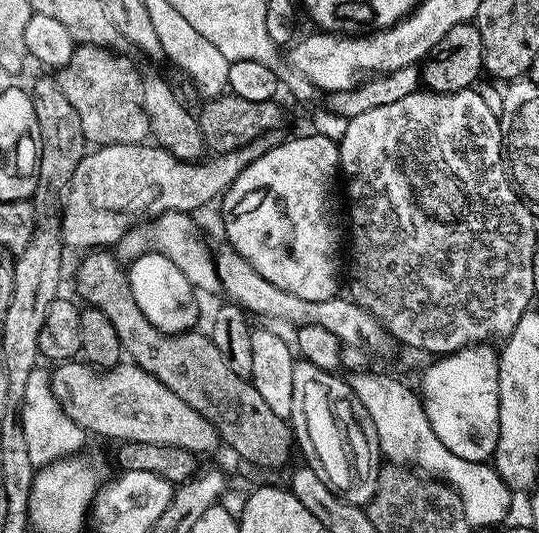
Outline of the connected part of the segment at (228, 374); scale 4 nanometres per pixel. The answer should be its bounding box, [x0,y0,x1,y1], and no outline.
[74,250,294,468]

